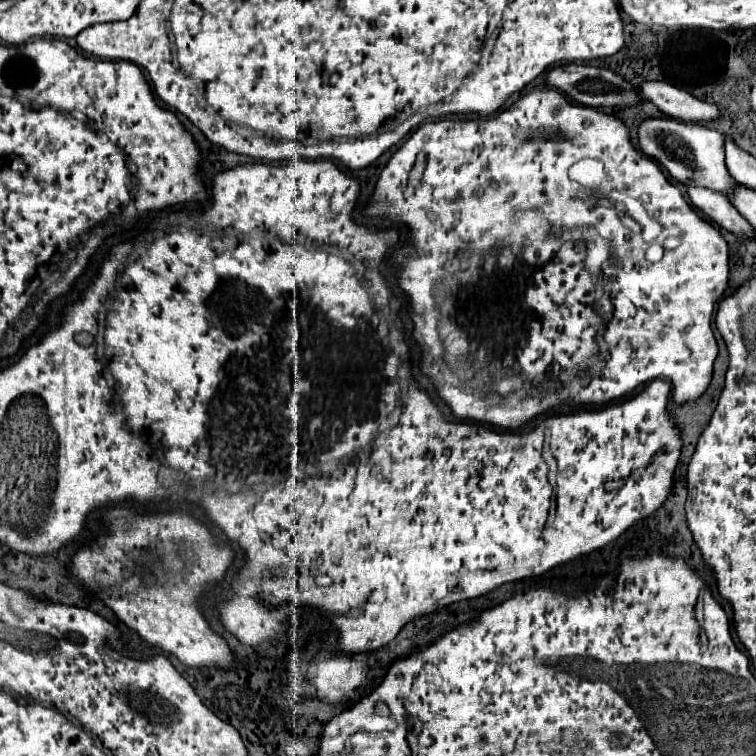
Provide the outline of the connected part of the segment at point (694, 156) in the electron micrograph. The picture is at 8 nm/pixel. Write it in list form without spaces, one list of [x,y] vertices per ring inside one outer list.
[[[649,118],[641,122],[637,134],[639,134],[639,148],[647,156],[659,160],[675,180],[679,180],[685,186],[709,188],[727,196],[727,186],[731,186],[735,178],[731,178],[725,166],[723,134],[701,124],[689,124],[679,120],[659,120],[659,118]]]

